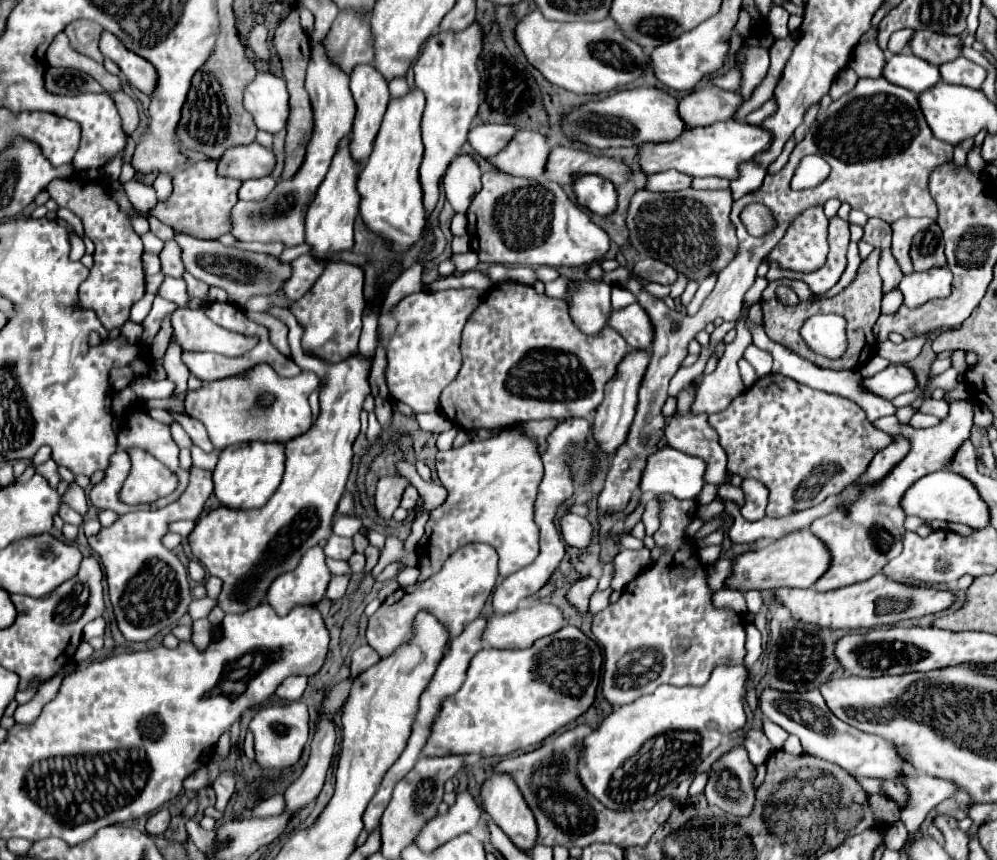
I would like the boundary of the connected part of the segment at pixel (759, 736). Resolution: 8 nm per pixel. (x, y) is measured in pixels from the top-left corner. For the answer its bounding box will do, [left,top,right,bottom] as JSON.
[745,729,775,765]

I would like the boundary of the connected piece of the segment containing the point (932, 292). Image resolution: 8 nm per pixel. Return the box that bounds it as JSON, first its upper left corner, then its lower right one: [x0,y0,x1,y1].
[899,265,953,307]

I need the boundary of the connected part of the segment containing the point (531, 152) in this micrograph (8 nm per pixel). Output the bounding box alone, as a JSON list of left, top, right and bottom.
[487,131,549,179]

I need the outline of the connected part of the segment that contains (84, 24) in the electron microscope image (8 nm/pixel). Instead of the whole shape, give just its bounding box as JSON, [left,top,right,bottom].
[65,21,103,63]

